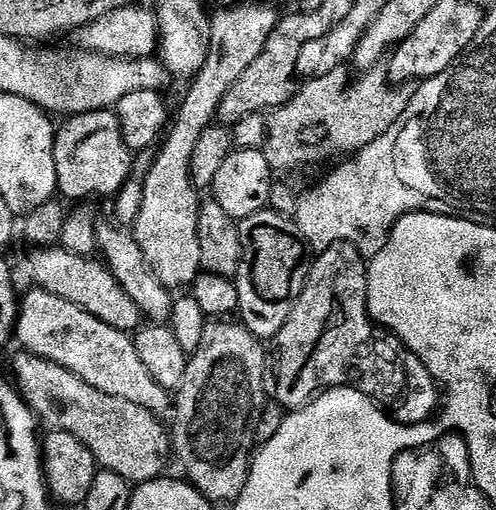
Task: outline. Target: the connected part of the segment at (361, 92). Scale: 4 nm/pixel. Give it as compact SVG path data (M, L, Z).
M339 69L319 79L303 82L292 101L269 112L264 150L271 172L278 173L286 166L310 167L313 163L326 163L329 159L349 157L372 145L372 141L376 141L384 133L388 133L388 129L392 129L392 125L396 125L406 114L416 90L414 83L391 85L383 76L382 80L380 76L374 75L378 73L366 73L358 77L362 79L356 80L351 87L346 87L346 73L345 70Z

